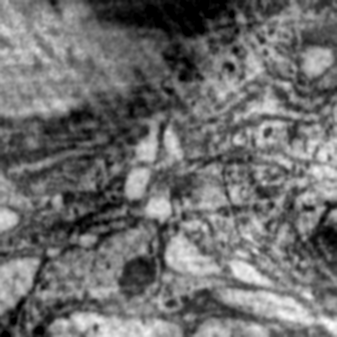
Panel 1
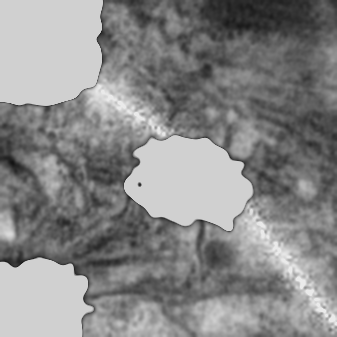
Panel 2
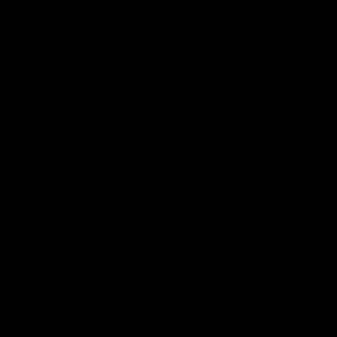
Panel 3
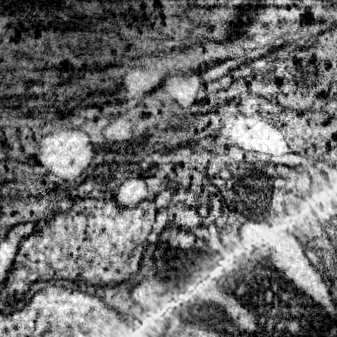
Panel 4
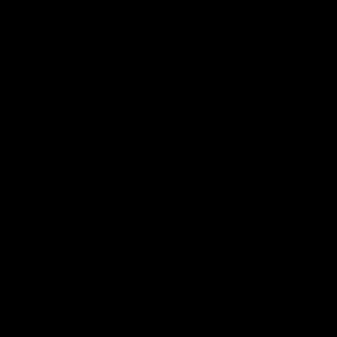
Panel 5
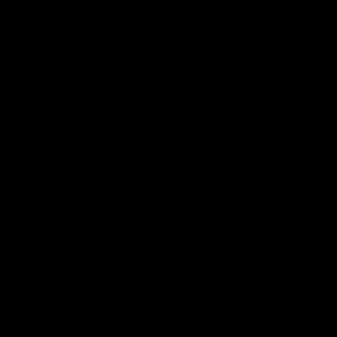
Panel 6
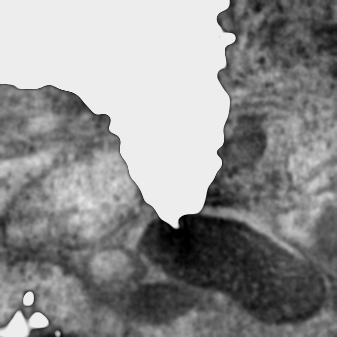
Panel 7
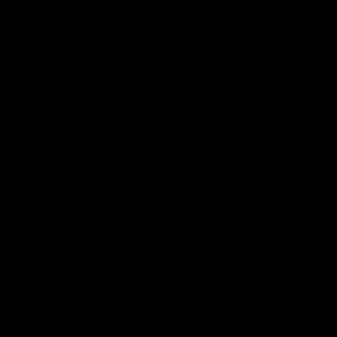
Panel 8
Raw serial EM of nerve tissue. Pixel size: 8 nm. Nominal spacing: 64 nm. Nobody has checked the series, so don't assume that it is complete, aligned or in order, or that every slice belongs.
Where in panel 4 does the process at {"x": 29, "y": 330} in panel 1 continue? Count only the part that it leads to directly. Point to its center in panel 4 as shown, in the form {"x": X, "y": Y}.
{"x": 98, "y": 242}

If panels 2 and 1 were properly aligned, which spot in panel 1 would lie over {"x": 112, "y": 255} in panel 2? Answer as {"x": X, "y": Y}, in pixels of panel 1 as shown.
{"x": 248, "y": 280}

